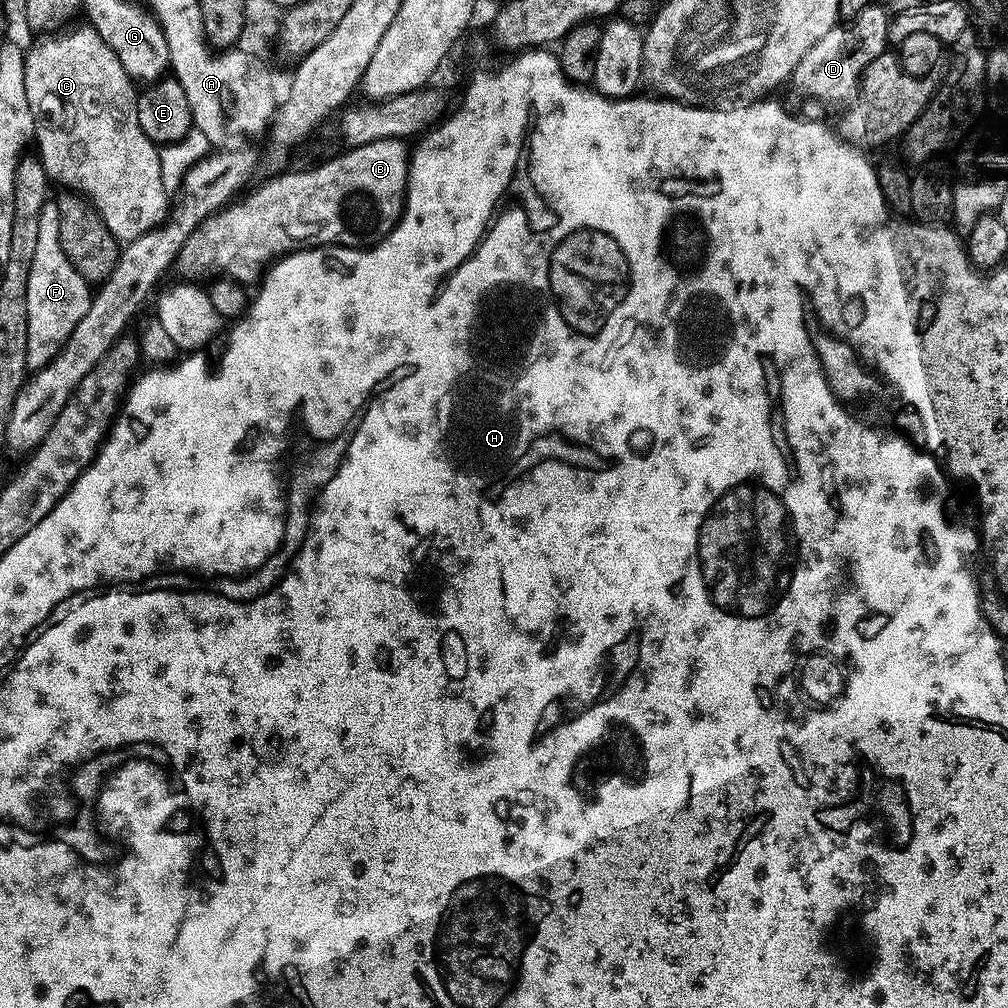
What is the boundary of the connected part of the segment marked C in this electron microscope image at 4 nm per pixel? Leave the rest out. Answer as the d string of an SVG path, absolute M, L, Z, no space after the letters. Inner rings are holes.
M83 27L77 32L49 35L41 39L44 40L41 44L27 49L24 57L26 97L33 118L40 116L40 134L34 140L44 140L44 151L38 156L48 156L48 160L56 160L56 164L68 164L68 168L60 168L60 176L68 172L76 184L84 184L84 188L88 188L84 196L92 192L87 199L102 222L106 222L110 234L117 241L127 242L164 223L170 211L170 193L162 186L162 170L156 172L160 148L146 138L142 126L138 126L137 85L126 74L122 62L118 62L118 54L102 42L92 27ZM92 124L108 124L108 128L92 128Z

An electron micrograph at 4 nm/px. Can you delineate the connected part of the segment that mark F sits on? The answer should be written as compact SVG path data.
M49 202L45 204L42 218L38 221L38 242L26 286L26 362L29 369L44 368L57 356L70 334L74 334L74 326L82 322L93 295L88 281L78 274L78 270L74 270L70 258L66 258L62 250L58 206Z

